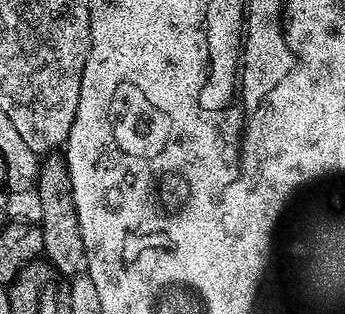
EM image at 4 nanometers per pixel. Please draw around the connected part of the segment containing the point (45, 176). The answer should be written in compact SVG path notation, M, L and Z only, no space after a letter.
M53 152L40 162L40 173L34 183L34 190L40 194L42 204L42 218L39 227L44 245L43 257L62 276L81 273L85 265L82 232L78 228L78 214L74 208L68 165L64 163L59 153Z

